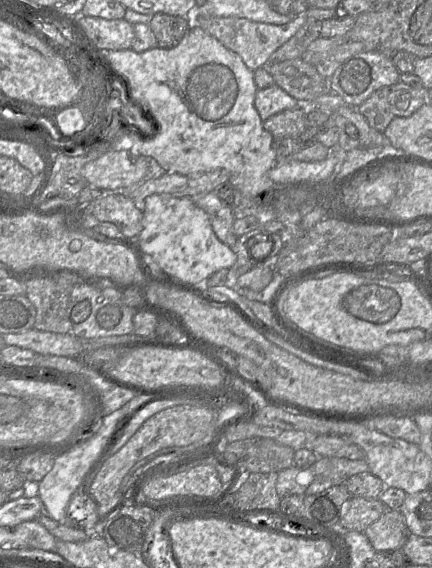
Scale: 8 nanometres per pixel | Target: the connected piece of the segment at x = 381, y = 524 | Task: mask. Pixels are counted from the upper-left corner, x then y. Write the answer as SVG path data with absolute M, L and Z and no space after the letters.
M389 510L364 531L376 552L402 549L409 537L409 531L400 510Z

